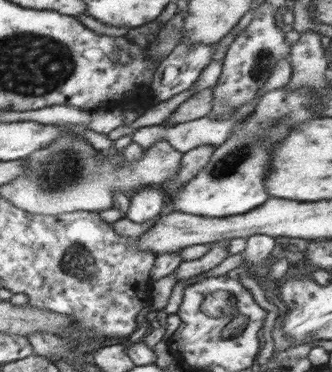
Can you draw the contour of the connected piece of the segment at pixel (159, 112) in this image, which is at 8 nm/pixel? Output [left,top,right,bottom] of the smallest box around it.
[107,88,191,141]

